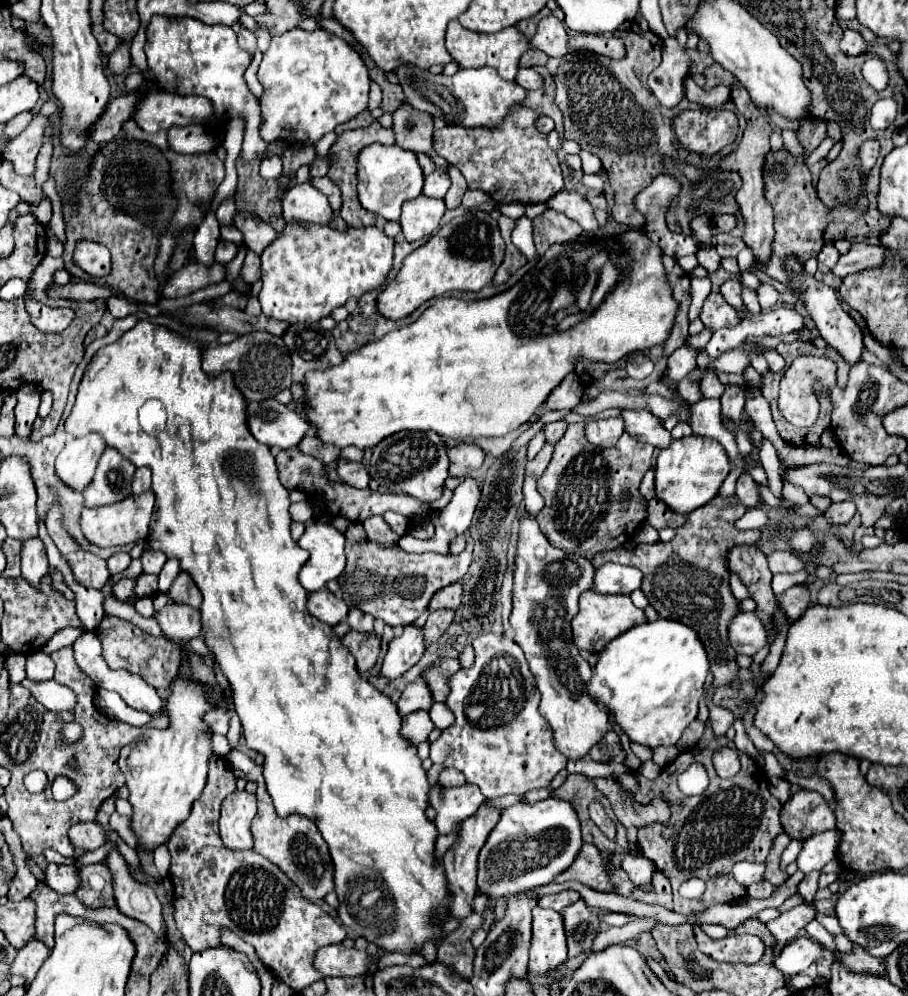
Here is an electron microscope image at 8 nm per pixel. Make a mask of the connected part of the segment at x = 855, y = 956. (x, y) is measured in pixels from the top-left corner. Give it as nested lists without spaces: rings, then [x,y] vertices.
[[[852,943],[852,953],[840,953],[840,963],[848,969],[854,969],[856,973],[868,973],[868,975],[886,975],[884,959],[876,959],[868,955],[860,945]]]

